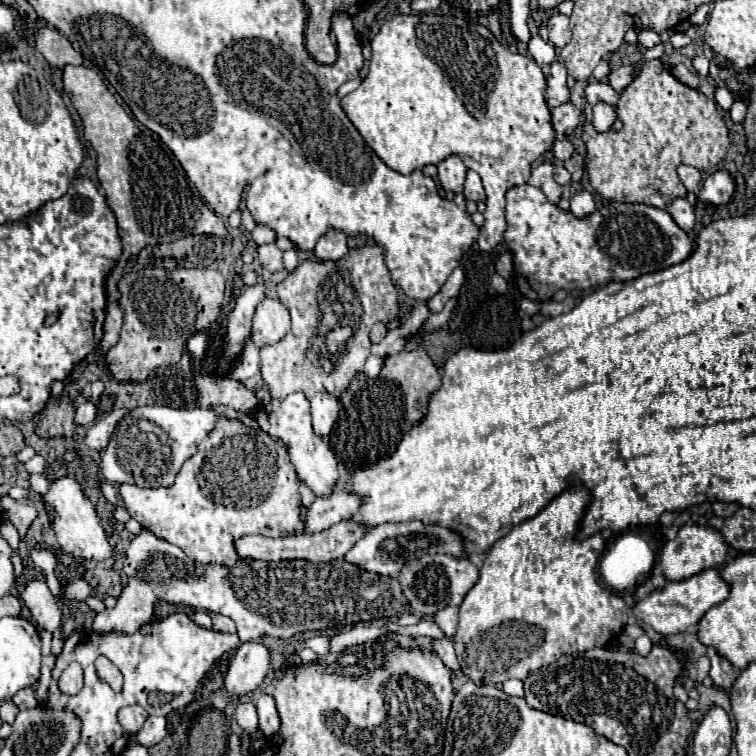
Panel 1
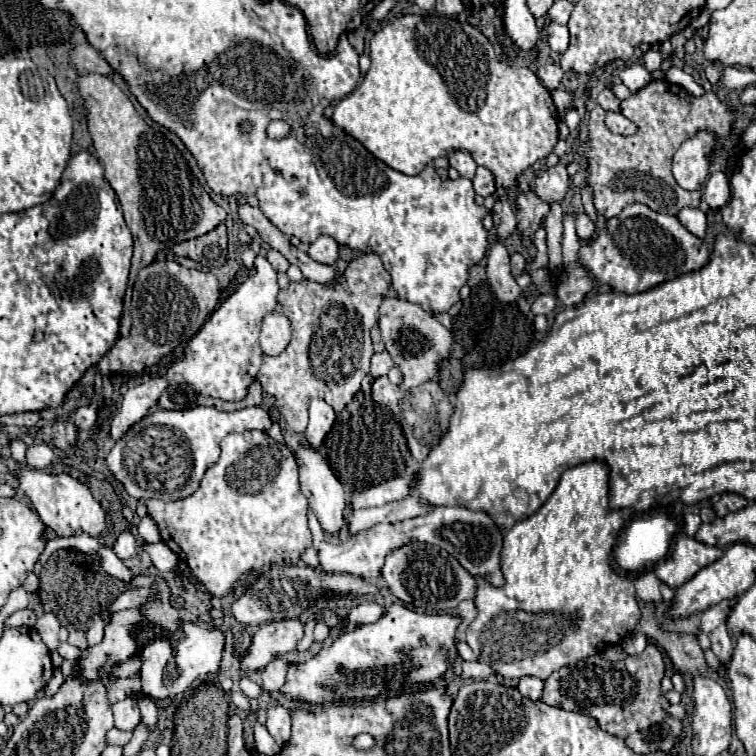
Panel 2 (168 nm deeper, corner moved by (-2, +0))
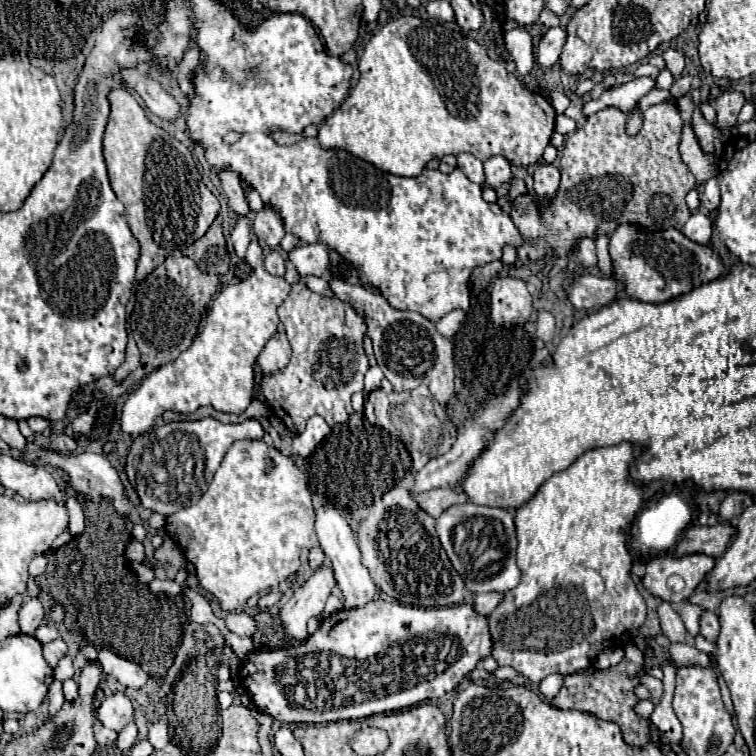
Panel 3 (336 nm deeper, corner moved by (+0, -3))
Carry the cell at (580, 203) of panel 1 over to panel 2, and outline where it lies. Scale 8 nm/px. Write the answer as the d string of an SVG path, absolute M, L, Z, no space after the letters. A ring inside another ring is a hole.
M577 213L575 217L575 227L577 227L577 235L581 239L589 239L595 233L595 223L589 219L587 213Z

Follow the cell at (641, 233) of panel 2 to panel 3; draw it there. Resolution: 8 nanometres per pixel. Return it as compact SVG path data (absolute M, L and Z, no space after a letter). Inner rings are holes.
M621 224L609 242L609 252L613 260L615 280L623 284L623 290L631 298L637 298L641 302L669 302L725 274L725 264L713 248L685 238L675 228L669 228L665 232L645 232L637 226Z

